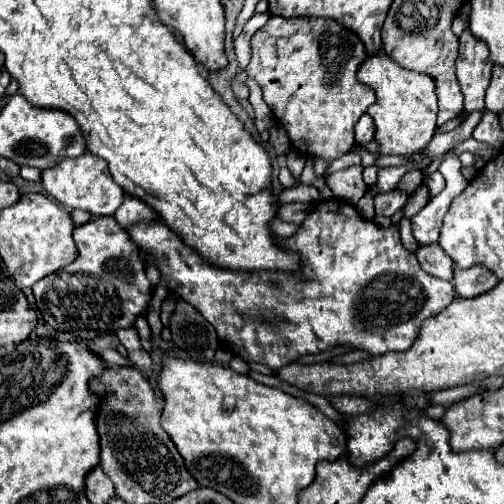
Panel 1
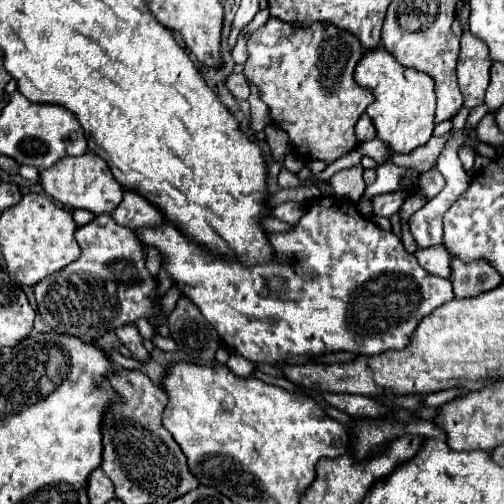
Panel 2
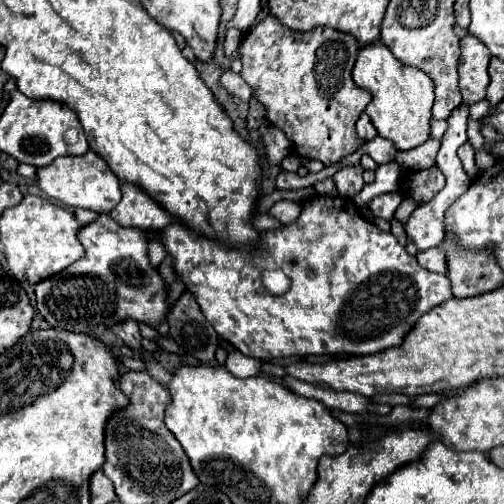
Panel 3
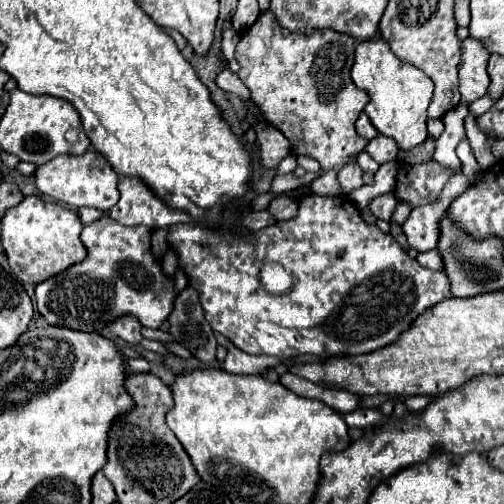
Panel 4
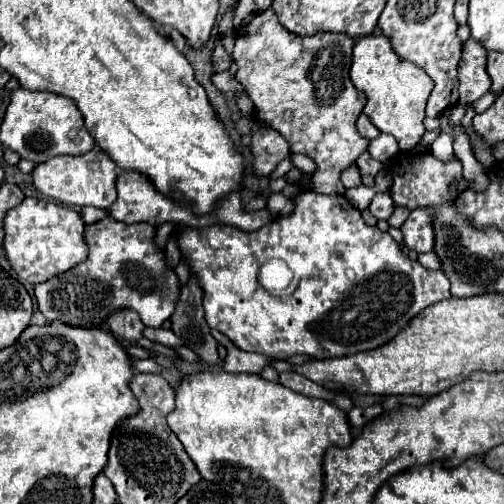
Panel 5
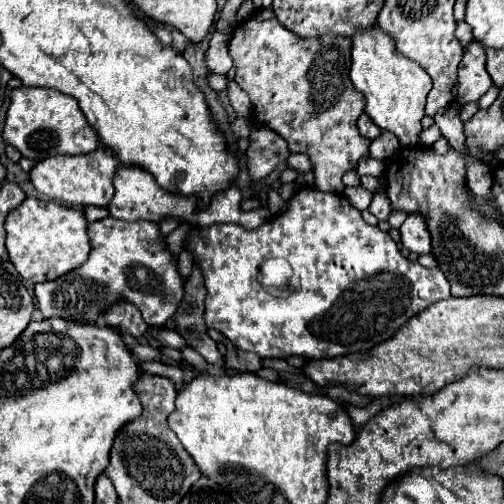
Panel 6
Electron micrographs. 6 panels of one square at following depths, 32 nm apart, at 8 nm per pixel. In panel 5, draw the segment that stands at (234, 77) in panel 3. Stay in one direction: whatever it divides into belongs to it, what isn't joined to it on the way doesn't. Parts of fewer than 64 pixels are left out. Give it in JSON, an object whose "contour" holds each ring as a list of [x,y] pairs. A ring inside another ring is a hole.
{"contour":[[[216,72],[214,76],[212,76],[212,84],[218,88],[218,90],[222,90],[222,92],[232,92],[232,90],[242,90],[242,86],[236,82],[236,78],[234,76],[230,76],[230,72]]]}

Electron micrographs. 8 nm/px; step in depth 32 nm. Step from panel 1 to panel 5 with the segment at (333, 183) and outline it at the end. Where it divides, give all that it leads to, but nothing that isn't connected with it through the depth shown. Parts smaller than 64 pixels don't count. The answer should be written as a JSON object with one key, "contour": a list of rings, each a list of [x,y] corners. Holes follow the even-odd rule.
{"contour":[[[350,166],[348,170],[342,172],[342,184],[344,184],[346,188],[354,188],[354,186],[360,186],[360,184],[362,184],[358,166]]]}

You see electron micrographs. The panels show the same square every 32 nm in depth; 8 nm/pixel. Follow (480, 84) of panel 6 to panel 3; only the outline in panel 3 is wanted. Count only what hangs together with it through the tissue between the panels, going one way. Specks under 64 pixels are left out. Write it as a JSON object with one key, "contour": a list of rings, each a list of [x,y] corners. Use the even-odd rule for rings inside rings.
{"contour":[[[470,34],[462,38],[460,46],[462,46],[462,56],[458,64],[460,94],[462,94],[462,102],[470,106],[486,96],[486,88],[490,84],[490,76],[488,76],[490,52],[488,48],[484,48],[484,44],[480,44],[480,40],[476,40]]]}

